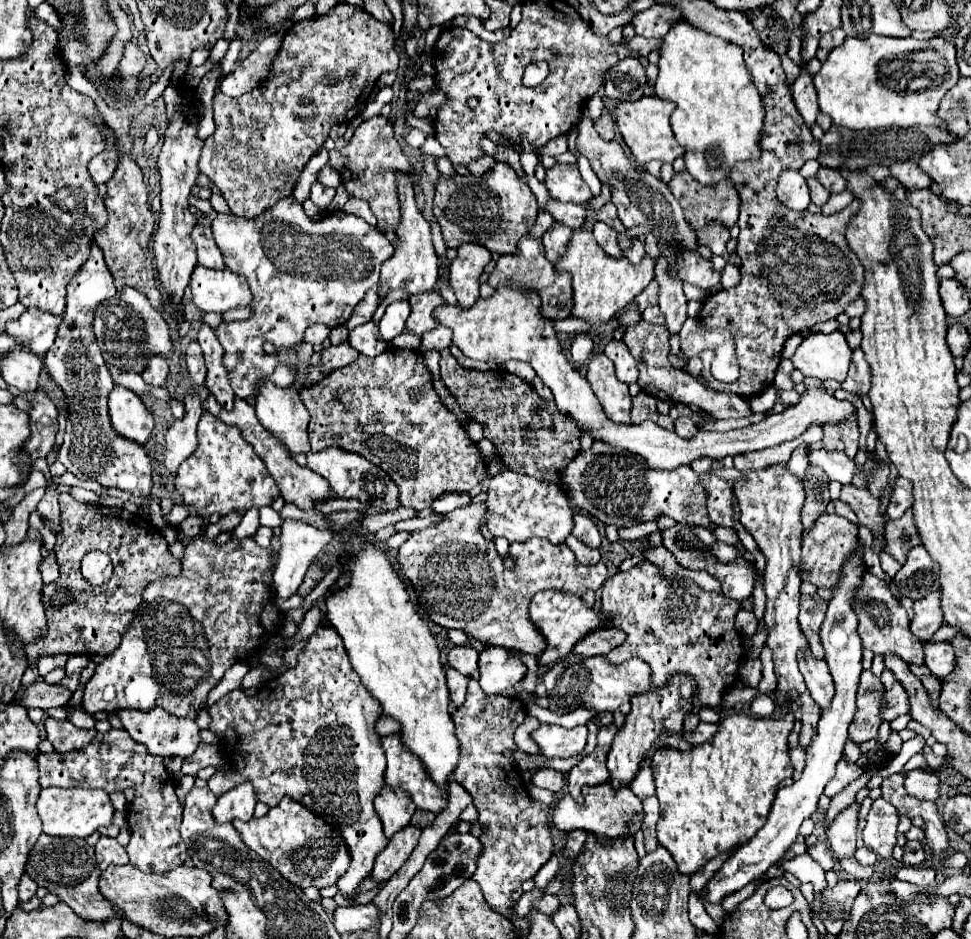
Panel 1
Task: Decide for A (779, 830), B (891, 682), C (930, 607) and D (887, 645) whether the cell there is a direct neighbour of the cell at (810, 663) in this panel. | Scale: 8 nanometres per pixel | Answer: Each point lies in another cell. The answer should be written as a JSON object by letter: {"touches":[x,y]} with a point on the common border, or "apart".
{"A":{"touches":[833,684]},"B":"apart","C":"apart","D":"apart"}

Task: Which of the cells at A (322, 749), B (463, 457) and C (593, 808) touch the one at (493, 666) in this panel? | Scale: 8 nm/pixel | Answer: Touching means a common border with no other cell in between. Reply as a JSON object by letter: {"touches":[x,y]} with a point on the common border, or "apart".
{"A":"apart","B":"apart","C":"apart"}

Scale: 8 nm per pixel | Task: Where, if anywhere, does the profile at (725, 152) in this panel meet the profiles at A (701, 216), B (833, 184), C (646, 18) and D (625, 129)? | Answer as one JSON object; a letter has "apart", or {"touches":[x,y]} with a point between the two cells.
{"A":{"touches":[700,182]},"B":"apart","C":{"touches":[671,28]},"D":{"touches":[670,123]}}

